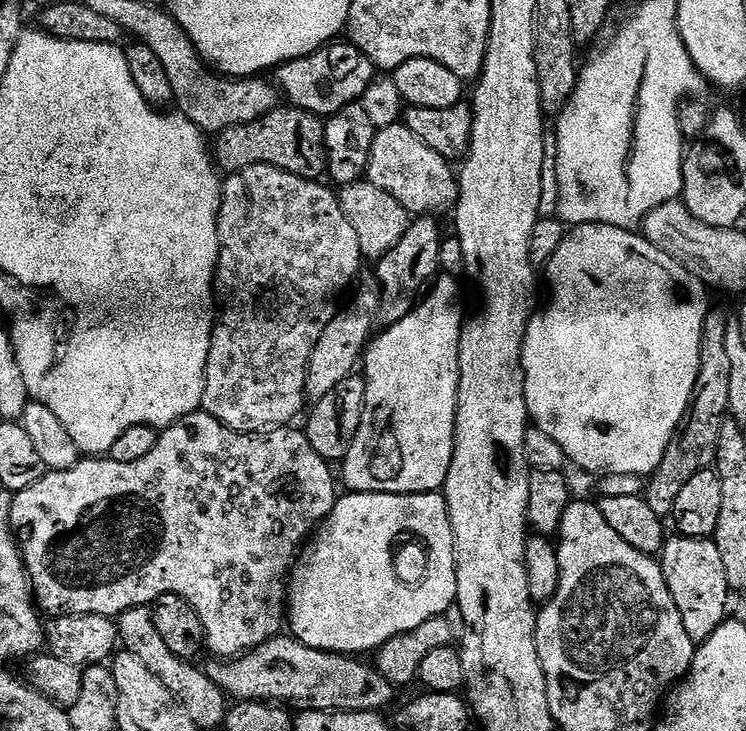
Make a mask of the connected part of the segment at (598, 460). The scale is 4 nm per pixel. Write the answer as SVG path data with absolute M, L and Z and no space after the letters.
M578 224L565 235L562 246L554 250L554 258L546 265L548 271L548 288L552 297L548 300L544 312L537 311L528 321L526 338L522 346L522 366L524 367L524 397L528 407L528 415L535 427L541 428L558 446L562 446L565 457L572 460L580 468L595 474L638 474L651 476L653 470L662 462L662 454L666 454L666 446L686 414L688 403L694 390L694 382L698 378L698 362L700 361L700 343L702 342L702 326L710 311L708 305L709 285L703 284L694 274L687 272L670 254L658 250L643 235L626 228L615 228L609 224Z

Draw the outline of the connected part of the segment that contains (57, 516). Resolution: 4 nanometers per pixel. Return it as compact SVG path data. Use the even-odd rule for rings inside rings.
M203 410L192 412L189 416L184 416L171 424L169 428L160 432L160 441L158 446L154 446L154 450L150 450L150 454L146 454L146 458L138 458L138 462L114 462L111 458L82 458L70 470L58 470L57 472L48 470L41 480L34 482L34 486L26 486L26 490L15 493L12 497L12 530L16 534L16 542L20 546L20 553L24 559L24 565L28 571L28 577L32 580L32 591L34 599L41 613L47 614L49 617L57 616L81 616L82 614L98 614L99 616L111 616L119 618L123 612L131 608L142 608L151 606L160 596L166 594L180 595L186 602L194 608L201 619L204 627L204 639L206 648L211 655L216 658L235 658L243 656L246 652L252 652L258 646L262 646L267 640L273 640L275 636L281 635L283 626L286 624L286 581L290 576L290 569L293 567L294 561L297 559L298 553L301 551L302 545L315 533L316 529L327 520L330 510L336 504L338 499L338 491L336 492L336 484L338 488L338 480L332 477L329 461L324 460L318 454L318 450L314 450L314 446L310 446L307 435L303 431L300 432L296 426L281 426L279 428L270 428L262 432L235 432L230 430L222 422L218 422L210 413Z

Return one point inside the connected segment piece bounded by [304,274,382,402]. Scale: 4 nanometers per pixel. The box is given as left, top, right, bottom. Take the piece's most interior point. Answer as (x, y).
(340, 350)

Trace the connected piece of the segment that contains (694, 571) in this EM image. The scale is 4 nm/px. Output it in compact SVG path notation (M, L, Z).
M679 534L665 539L664 551L658 557L660 569L664 571L666 586L670 590L670 598L674 598L674 606L678 606L678 614L682 614L682 626L686 626L686 634L697 642L703 642L723 624L728 612L728 596L730 589L726 582L726 566L722 566L722 554L718 554L718 546L712 538L694 538Z

